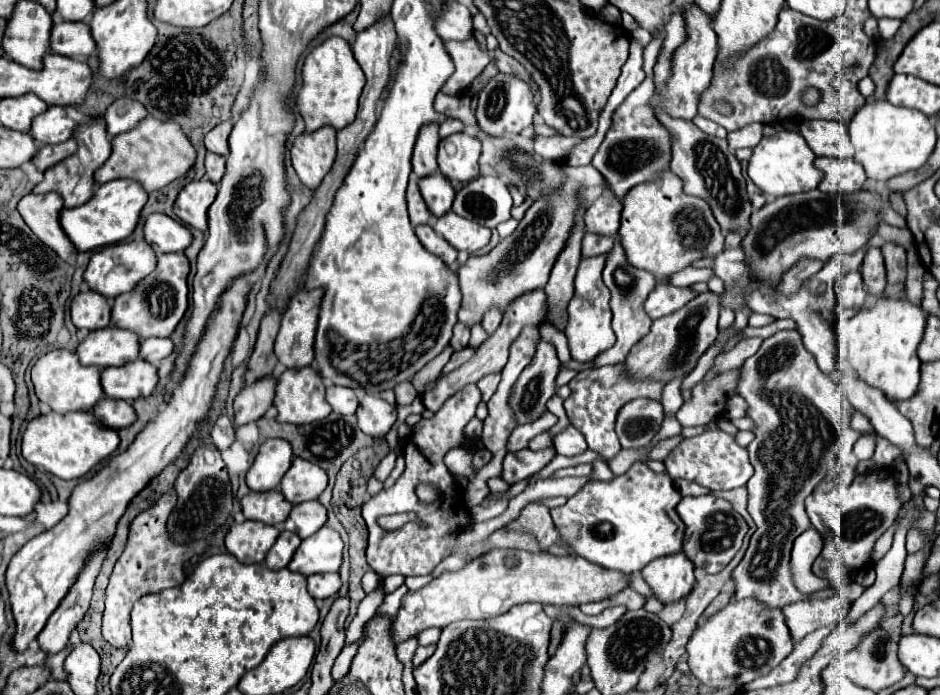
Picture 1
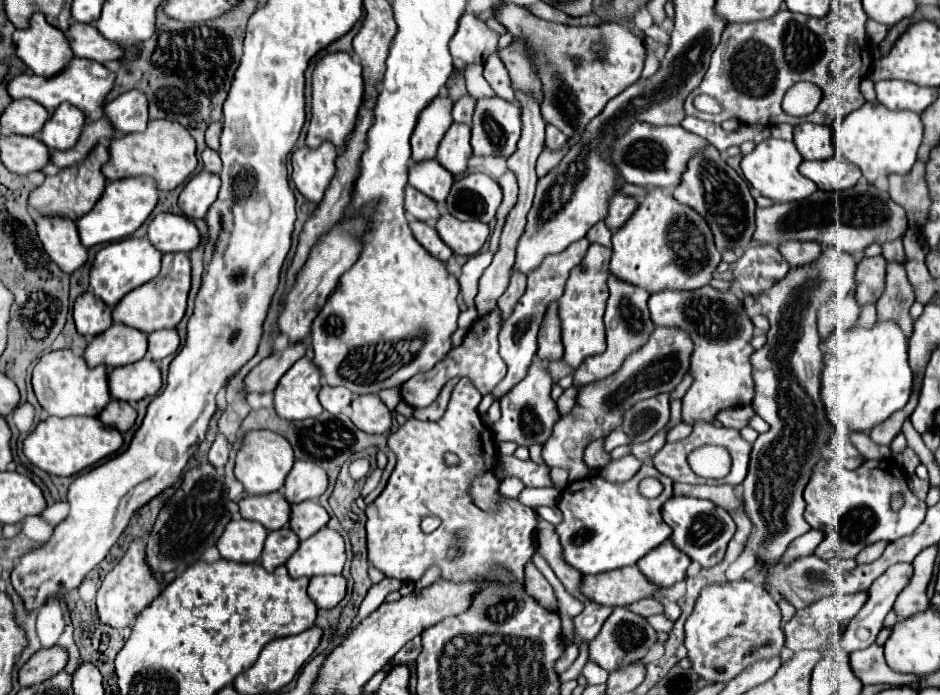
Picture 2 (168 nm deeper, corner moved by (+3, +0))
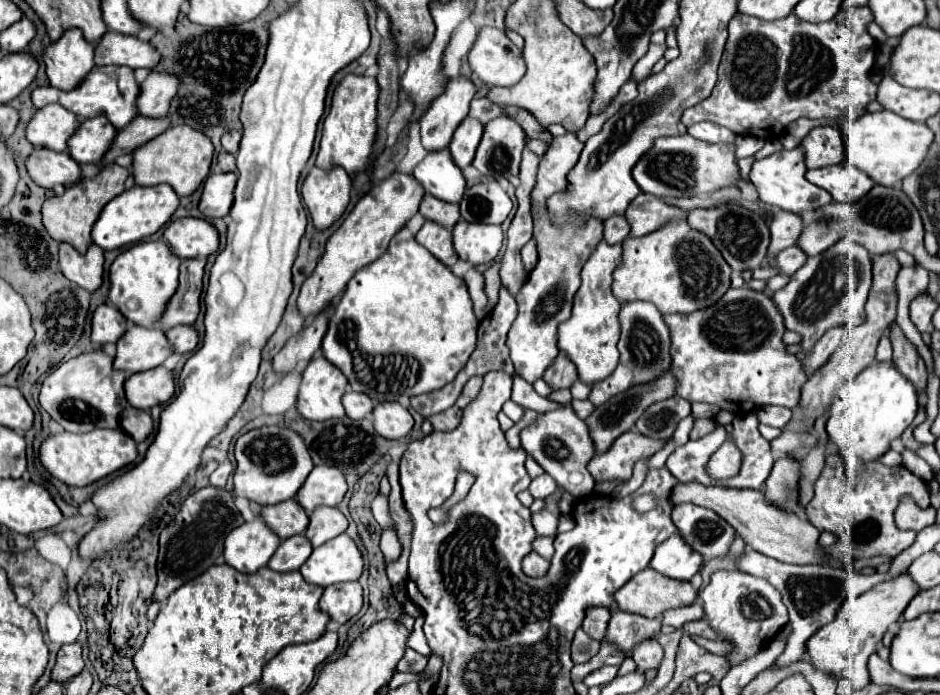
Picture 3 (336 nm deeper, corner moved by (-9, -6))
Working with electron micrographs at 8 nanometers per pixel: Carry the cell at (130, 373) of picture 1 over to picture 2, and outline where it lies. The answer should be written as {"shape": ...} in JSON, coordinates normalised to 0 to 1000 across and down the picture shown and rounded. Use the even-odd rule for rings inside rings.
{"shape":[[[149,517],[145,522],[123,528],[115,540],[115,554],[117,568],[121,574],[145,580],[170,563],[172,557],[170,528],[166,519],[160,517]]]}

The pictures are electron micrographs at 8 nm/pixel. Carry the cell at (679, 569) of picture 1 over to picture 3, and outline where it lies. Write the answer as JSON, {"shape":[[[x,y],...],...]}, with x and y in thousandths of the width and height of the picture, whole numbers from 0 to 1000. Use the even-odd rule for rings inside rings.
{"shape":[[[717,770],[698,787],[691,816],[713,833],[734,836],[747,816],[747,799],[728,781],[726,773]]]}

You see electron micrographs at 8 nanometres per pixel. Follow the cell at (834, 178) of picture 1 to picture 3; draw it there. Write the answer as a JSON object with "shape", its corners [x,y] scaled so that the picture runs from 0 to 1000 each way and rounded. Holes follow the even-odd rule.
{"shape":[[[896,232],[885,240],[862,243],[857,249],[857,258],[879,272],[885,281],[885,286],[894,292],[913,289],[930,266],[930,260],[921,249],[917,249],[909,237],[902,237],[902,232]]]}

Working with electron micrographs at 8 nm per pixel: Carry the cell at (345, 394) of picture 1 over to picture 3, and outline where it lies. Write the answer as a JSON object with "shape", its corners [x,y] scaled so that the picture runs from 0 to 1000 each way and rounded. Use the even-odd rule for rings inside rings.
{"shape":[[[377,563],[366,565],[364,583],[366,583],[368,597],[374,600],[374,603],[385,603],[385,600],[389,600],[389,597],[396,591],[396,586],[398,586],[396,577],[391,574],[391,568],[387,568],[387,565],[377,565]]]}

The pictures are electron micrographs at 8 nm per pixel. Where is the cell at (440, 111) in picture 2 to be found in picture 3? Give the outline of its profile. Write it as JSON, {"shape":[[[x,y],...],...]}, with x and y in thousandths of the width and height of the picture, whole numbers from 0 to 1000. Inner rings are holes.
{"shape":[[[483,111],[477,117],[472,134],[464,142],[464,151],[453,157],[447,168],[449,209],[453,217],[468,217],[479,209],[485,183],[498,168],[498,154],[504,137],[506,125],[500,114]]]}

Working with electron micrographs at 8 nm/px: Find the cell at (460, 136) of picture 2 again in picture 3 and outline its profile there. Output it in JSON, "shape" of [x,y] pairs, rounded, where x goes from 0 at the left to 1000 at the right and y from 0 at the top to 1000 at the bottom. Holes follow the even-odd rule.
{"shape":[[[496,168],[494,177],[489,177],[489,183],[485,186],[483,197],[481,197],[481,206],[479,206],[479,220],[481,220],[481,229],[483,235],[494,243],[498,240],[502,232],[504,232],[504,220],[509,214],[509,206],[513,200],[513,177],[502,171],[502,168]]]}

